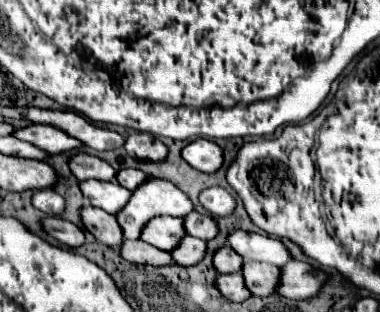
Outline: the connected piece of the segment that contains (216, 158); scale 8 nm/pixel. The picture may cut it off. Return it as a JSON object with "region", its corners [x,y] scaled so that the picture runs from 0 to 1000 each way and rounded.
{"region":[[[521,442],[479,474],[479,506],[516,545],[558,558],[584,532],[584,481],[574,462]]]}

